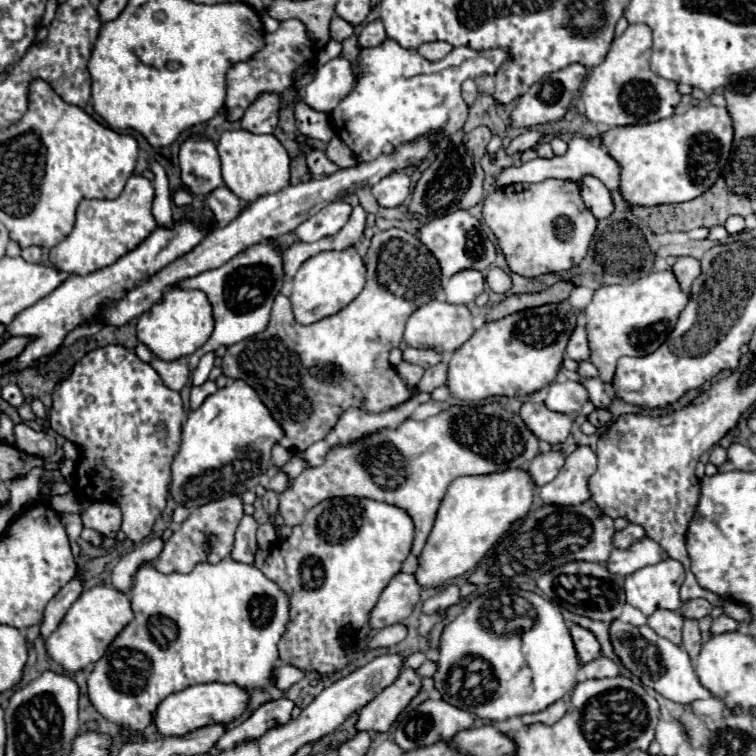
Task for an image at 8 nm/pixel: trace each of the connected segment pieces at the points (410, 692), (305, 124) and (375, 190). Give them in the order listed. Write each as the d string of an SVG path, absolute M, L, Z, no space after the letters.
M406 668L400 676L384 688L374 700L370 700L358 716L358 732L388 732L398 714L408 706L408 702L418 694L420 678L416 670Z
M296 104L294 114L296 114L296 124L302 134L312 136L322 142L328 142L334 136L334 126L332 126L330 114L316 112L314 108L308 108L306 104Z
M392 172L372 186L372 194L380 206L400 206L410 196L410 178L404 172Z

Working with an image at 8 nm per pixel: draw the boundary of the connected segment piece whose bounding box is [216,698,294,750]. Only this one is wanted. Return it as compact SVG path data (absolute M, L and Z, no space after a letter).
M288 698L270 700L270 702L262 704L260 708L256 708L252 712L252 716L248 720L244 720L236 728L226 730L224 736L218 740L216 748L218 750L230 750L238 744L260 738L262 734L266 734L268 728L278 726L278 724L286 724L292 718L292 708L294 708L294 702Z

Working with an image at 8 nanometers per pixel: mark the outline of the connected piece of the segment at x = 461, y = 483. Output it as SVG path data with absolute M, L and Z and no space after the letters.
M504 470L504 472L496 472L496 474L486 474L486 476L460 476L460 478L456 478L448 486L446 496L442 498L436 522L432 526L432 532L430 532L426 544L424 544L424 552L420 554L418 570L414 574L418 584L422 588L438 588L438 586L446 584L448 580L472 570L484 558L484 554L496 544L496 540L512 526L512 522L526 516L526 512L532 506L534 488L536 486L534 486L530 474L524 470Z

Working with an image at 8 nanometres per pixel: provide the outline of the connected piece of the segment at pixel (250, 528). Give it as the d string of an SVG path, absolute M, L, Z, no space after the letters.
M244 516L236 530L236 542L232 550L232 558L236 562L246 562L246 564L254 562L254 554L258 550L256 530L258 530L258 522L254 520L254 516Z

